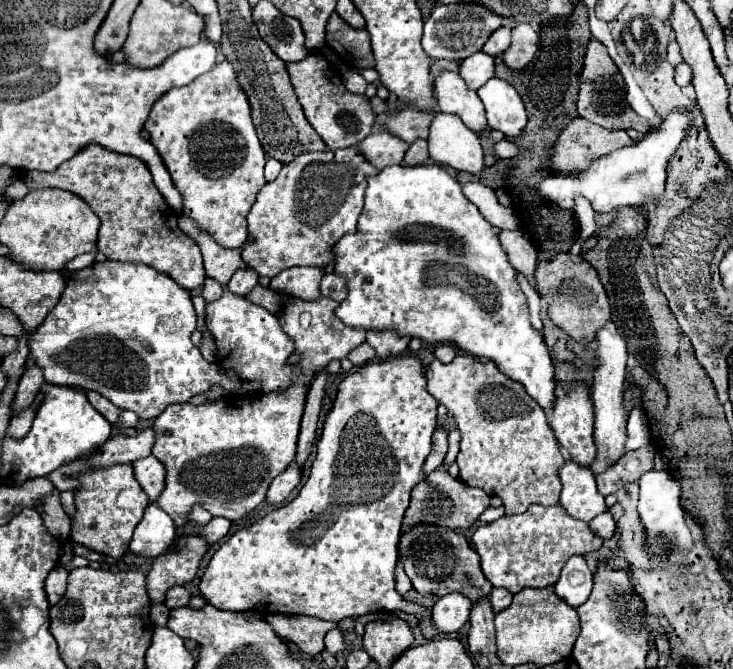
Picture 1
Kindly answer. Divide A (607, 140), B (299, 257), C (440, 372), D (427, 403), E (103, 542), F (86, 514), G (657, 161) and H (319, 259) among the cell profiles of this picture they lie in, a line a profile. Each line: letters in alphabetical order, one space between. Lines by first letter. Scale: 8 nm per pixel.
A
B H
C
D
E F
G

